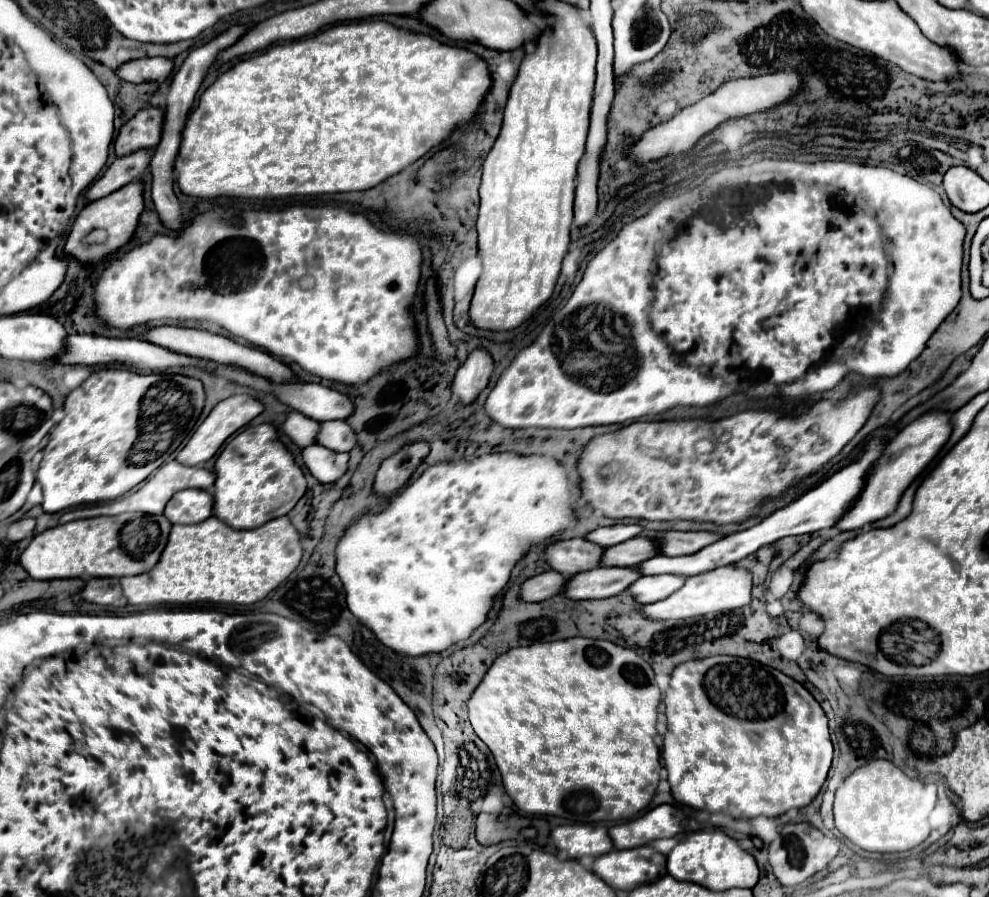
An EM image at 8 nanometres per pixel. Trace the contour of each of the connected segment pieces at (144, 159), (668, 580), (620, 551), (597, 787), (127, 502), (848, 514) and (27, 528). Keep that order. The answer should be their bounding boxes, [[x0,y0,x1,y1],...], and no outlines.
[[87,150,151,200],[629,574,685,604],[603,536,661,566],[469,638,661,822],[59,460,215,522],[837,410,951,530],[7,518,35,542]]

